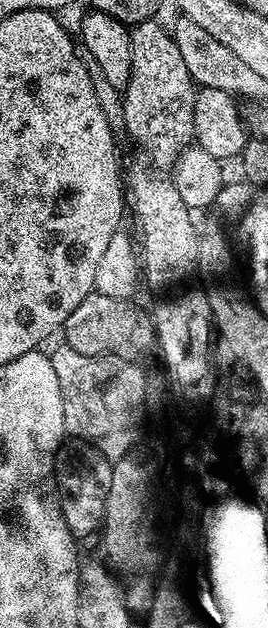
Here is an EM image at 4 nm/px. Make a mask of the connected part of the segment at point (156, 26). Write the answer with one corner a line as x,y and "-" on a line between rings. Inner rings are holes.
155,18
145,19
143,23
138,23
133,26
130,31
130,79
127,85
122,88
122,98
124,100
124,131
126,135
129,135
129,137
148,154
147,162
151,164
151,166
157,169
168,169
176,162
177,155
193,142
194,97
196,96
198,87
196,83
193,82
189,70
186,69
185,62
182,61
181,50
178,45
175,44
175,38
172,36
171,30
169,30
167,26
164,28
162,24
156,22
157,20

